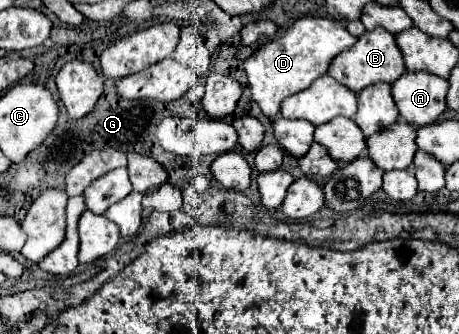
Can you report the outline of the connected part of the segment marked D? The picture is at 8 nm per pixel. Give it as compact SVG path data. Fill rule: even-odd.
M300 18L296 20L288 32L284 32L282 36L270 40L268 44L260 46L246 62L244 62L244 70L246 70L246 76L248 76L248 88L252 92L252 98L254 102L262 108L262 112L274 120L280 116L280 106L286 98L290 98L292 94L298 94L302 90L306 90L312 82L316 82L320 76L328 74L328 68L330 68L330 62L342 54L344 50L350 50L354 46L356 38L346 30L346 26L338 20L332 20L332 18Z

